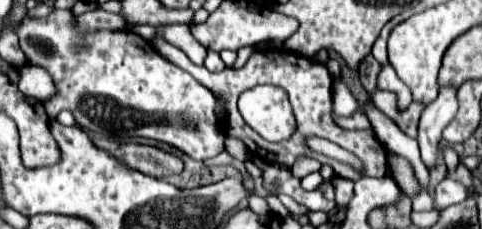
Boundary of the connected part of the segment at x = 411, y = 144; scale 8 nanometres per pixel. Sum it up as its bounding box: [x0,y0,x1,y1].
[367,106,429,188]

